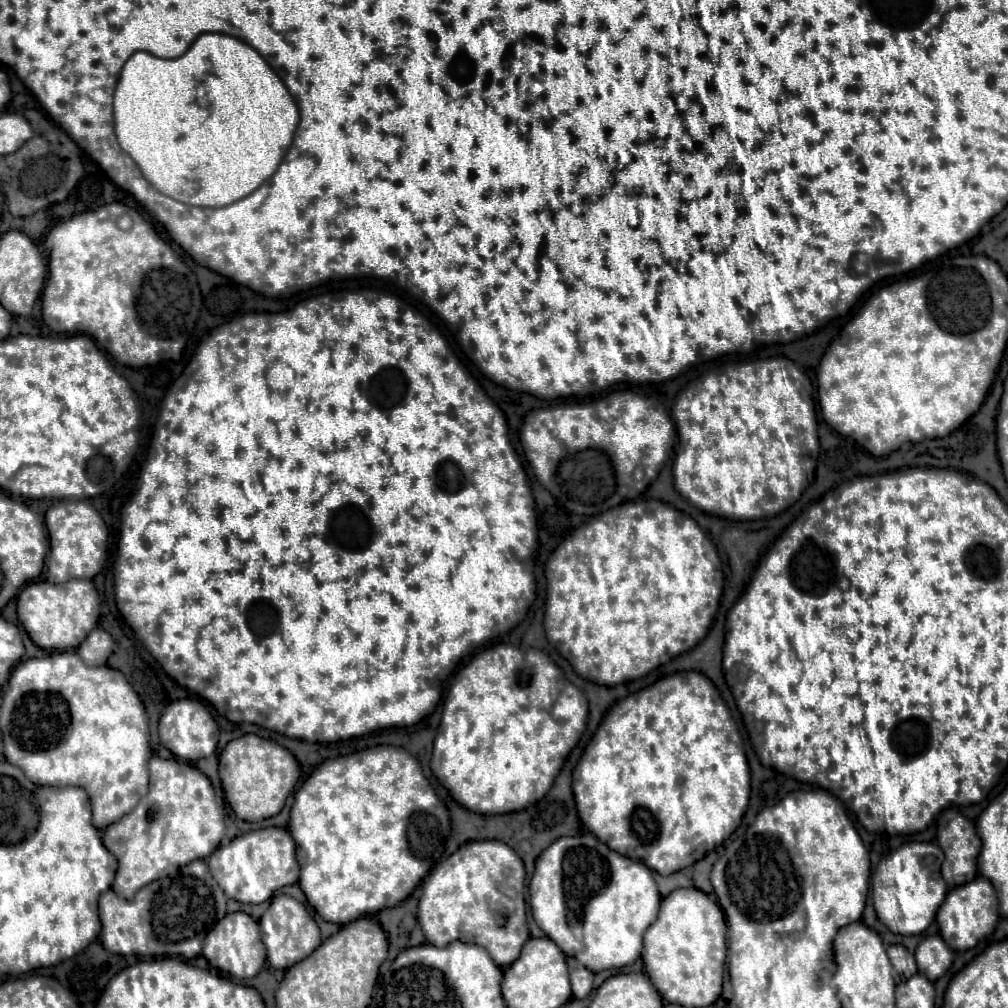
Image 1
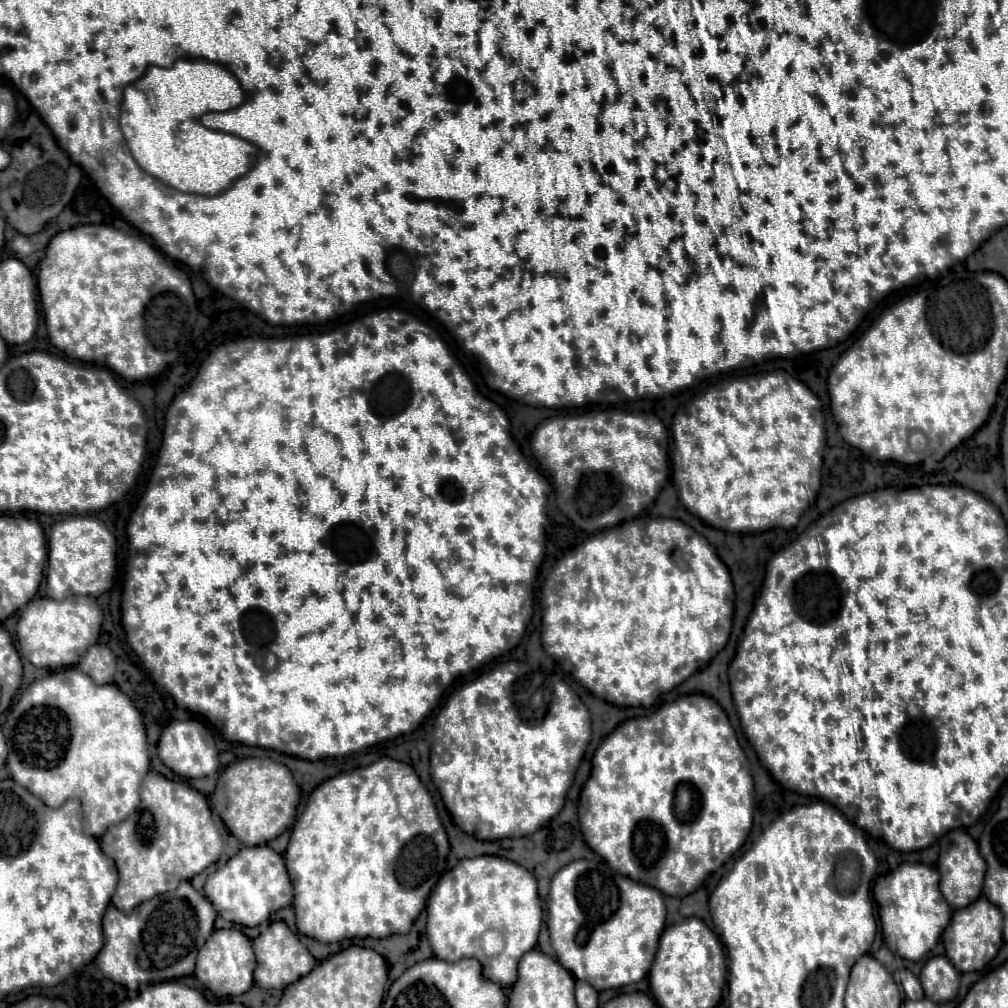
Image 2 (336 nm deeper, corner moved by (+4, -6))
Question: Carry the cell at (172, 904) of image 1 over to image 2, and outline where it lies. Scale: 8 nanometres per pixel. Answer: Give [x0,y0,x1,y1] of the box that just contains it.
[96,881,214,989]

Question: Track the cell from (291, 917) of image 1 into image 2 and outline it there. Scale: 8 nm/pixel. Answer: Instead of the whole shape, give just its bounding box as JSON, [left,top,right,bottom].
[254,921,316,989]

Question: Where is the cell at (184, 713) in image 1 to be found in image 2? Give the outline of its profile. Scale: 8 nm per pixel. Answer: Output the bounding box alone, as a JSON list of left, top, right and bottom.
[158,719,220,779]

